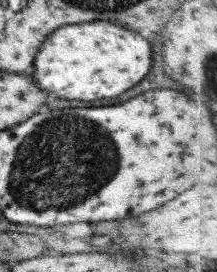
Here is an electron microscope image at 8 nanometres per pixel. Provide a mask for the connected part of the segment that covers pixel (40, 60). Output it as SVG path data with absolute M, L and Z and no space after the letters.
M88 21L79 25L63 25L55 29L51 35L45 37L45 41L39 45L35 59L33 59L33 79L37 89L43 89L57 99L65 101L95 101L95 99L109 99L117 97L129 87L133 87L137 81L141 81L149 71L149 43L141 39L137 33L131 33L127 29L121 29L117 25L111 25L107 21Z

